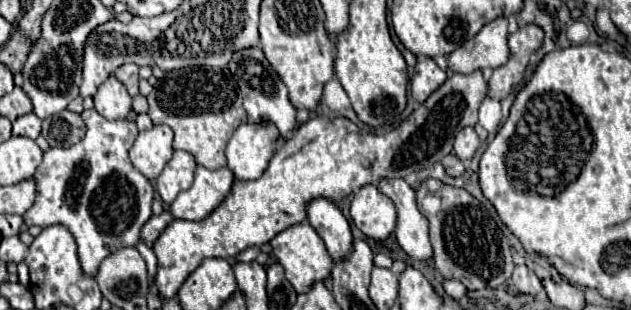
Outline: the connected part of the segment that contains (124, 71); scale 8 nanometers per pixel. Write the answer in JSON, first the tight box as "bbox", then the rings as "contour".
{"bbox":[115,63,139,97],"contour":[[[131,63],[121,65],[115,71],[115,77],[125,83],[125,87],[127,87],[127,91],[129,91],[131,97],[139,95],[139,67],[137,65],[131,65]]]}

